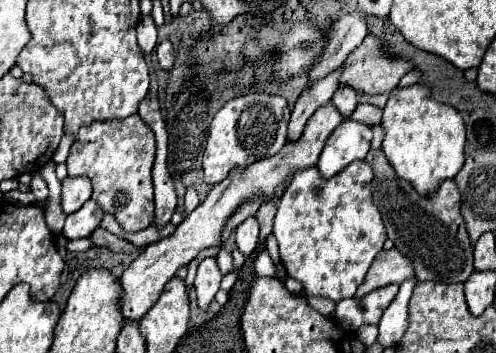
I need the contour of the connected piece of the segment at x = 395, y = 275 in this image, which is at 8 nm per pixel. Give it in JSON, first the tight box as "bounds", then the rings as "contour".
{"bounds":[355,247,415,297],"contour":[[[395,247],[389,251],[381,251],[377,255],[377,259],[373,261],[371,269],[367,271],[365,281],[361,283],[361,287],[357,289],[355,297],[361,297],[373,289],[397,283],[401,285],[405,279],[415,279],[415,269],[413,263]]]}

